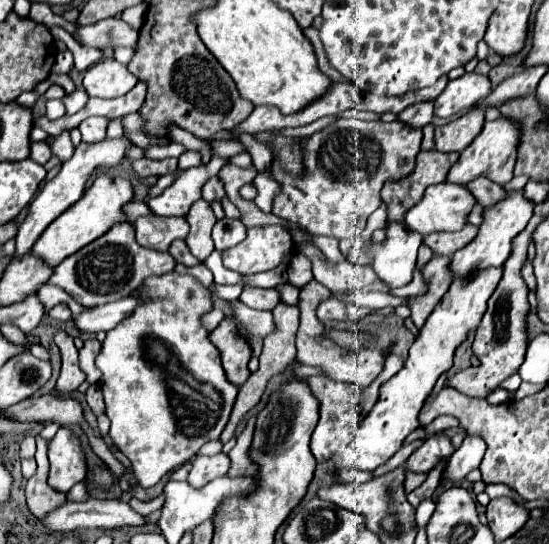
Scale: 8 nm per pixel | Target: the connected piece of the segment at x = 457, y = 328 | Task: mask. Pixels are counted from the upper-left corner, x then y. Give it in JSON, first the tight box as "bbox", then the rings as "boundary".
{"bbox":[334,268,502,470],"boundary":[[[494,268],[486,270],[486,274],[478,274],[478,278],[466,278],[466,282],[450,284],[450,290],[444,294],[434,312],[428,316],[426,324],[420,328],[420,334],[410,348],[410,356],[404,368],[394,378],[382,384],[378,404],[368,414],[368,418],[364,418],[362,426],[354,432],[352,444],[342,446],[334,454],[334,460],[336,464],[340,464],[340,468],[376,470],[388,458],[392,458],[396,450],[402,446],[404,438],[420,426],[418,414],[426,398],[430,396],[436,380],[452,368],[452,358],[456,348],[466,340],[470,330],[478,328],[486,312],[488,298],[494,294],[500,278],[502,278],[502,268]]]}

